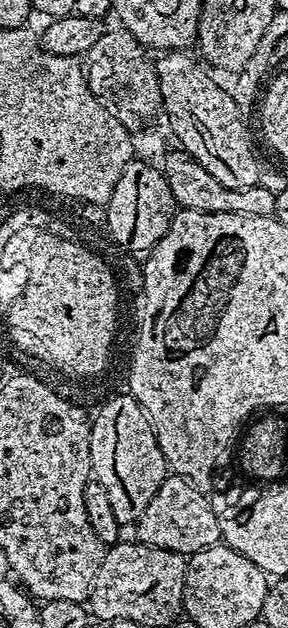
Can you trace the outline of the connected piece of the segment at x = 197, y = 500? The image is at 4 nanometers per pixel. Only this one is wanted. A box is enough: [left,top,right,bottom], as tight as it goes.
[138,475,220,554]

